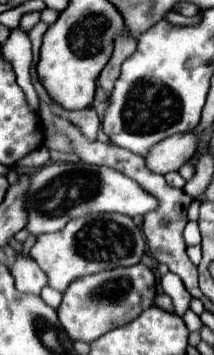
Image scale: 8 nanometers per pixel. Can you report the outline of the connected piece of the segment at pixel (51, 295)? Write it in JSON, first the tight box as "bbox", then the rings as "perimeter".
{"bbox":[41,288,61,310],"perimeter":[[[45,288],[43,292],[41,292],[41,298],[53,308],[53,310],[57,310],[59,308],[59,304],[61,304],[61,294],[57,292],[57,290],[53,290],[53,288]]]}

